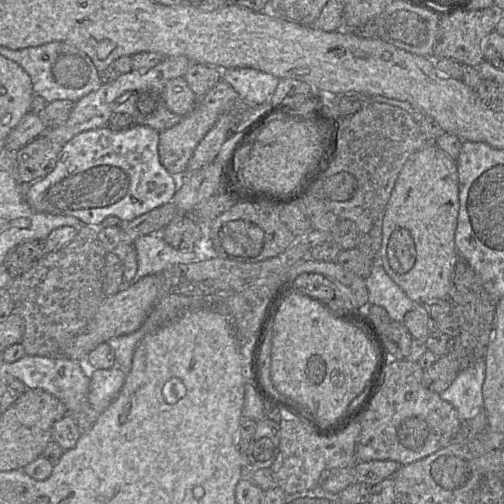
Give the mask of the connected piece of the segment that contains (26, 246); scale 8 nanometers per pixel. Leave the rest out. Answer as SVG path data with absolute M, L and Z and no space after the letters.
M27 240L11 248L4 259L4 266L12 278L28 271L46 254L44 240Z

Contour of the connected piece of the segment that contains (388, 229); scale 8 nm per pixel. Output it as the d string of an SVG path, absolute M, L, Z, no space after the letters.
M434 143L415 151L395 182L382 224L378 258L386 274L414 304L447 298L457 250L455 233L459 213L456 160Z

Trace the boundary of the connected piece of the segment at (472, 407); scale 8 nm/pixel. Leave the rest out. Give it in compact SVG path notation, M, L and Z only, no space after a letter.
M484 358L460 370L450 386L441 392L441 399L456 410L459 420L466 422L483 409L482 385L486 375Z

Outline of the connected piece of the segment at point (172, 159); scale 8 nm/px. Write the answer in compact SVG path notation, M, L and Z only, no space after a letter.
M223 80L219 81L205 95L198 97L194 108L190 113L182 116L179 123L159 132L158 154L160 163L172 175L184 172L196 146L222 114L238 113L253 106L257 105L246 104L240 99L233 87Z

